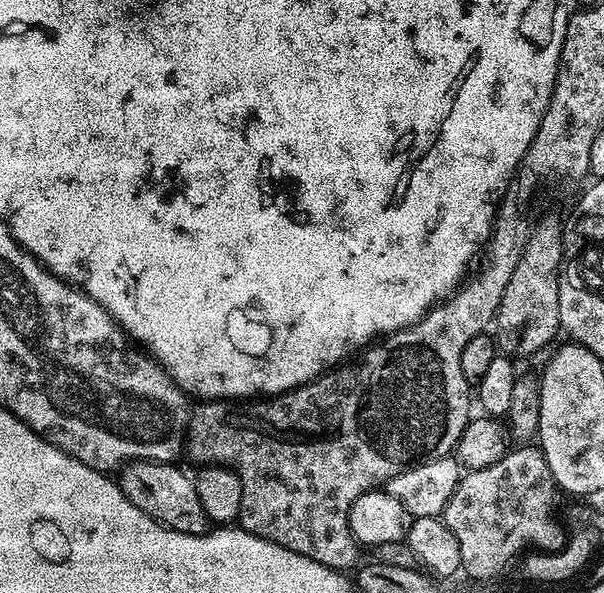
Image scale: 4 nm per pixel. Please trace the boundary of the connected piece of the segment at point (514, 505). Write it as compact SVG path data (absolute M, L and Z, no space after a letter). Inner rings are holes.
M518 446L507 451L492 466L484 466L484 470L467 471L461 477L456 490L446 503L444 523L460 544L461 571L474 572L474 576L489 576L501 568L503 561L522 544L535 544L536 548L553 553L562 548L567 541L567 530L561 523L554 521L554 492L556 485L552 478L552 470L548 470L548 462L541 448L537 446Z

